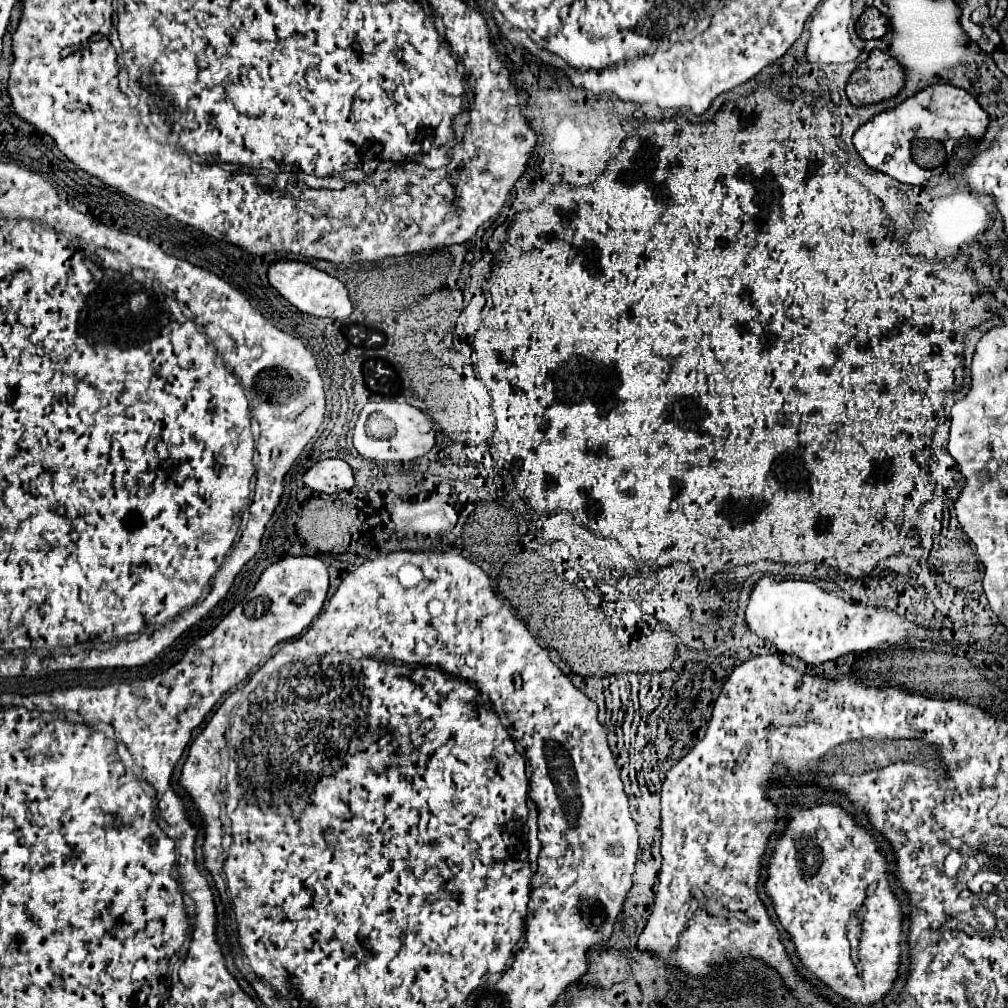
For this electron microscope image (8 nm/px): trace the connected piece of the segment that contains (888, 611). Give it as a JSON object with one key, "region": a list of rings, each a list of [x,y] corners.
{"region":[[[764,576],[760,582],[756,582],[746,608],[746,622],[760,638],[772,640],[780,652],[794,654],[808,664],[838,660],[852,652],[896,648],[912,638],[946,642],[938,630],[920,626],[892,608],[852,604],[830,592],[824,592],[816,582],[776,582],[772,576]]]}

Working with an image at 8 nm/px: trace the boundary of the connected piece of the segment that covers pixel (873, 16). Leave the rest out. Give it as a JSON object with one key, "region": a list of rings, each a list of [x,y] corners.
{"region":[[[866,8],[864,14],[858,18],[858,24],[856,24],[858,36],[866,38],[866,40],[882,38],[888,30],[890,30],[888,18],[880,10],[874,10],[874,8]]]}

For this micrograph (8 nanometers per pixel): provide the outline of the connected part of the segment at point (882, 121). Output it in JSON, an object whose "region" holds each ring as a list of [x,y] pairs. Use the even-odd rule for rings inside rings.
{"region":[[[938,84],[930,86],[930,90],[918,92],[914,98],[908,98],[894,110],[874,116],[854,134],[854,146],[860,152],[860,156],[866,160],[866,164],[872,166],[874,170],[888,174],[898,182],[920,186],[930,176],[940,174],[948,166],[952,154],[956,152],[962,140],[982,140],[986,130],[988,130],[988,114],[980,108],[980,104],[974,100],[972,94],[950,84]]]}

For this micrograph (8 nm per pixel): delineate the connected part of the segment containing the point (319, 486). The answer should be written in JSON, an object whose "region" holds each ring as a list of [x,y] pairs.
{"region":[[[320,460],[304,474],[304,484],[314,492],[338,494],[354,486],[354,472],[344,460]]]}

